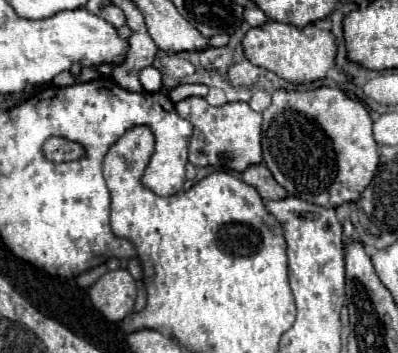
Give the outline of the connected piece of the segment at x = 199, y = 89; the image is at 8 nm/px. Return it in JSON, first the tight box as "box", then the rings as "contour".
{"box":[169,84,209,104],"contour":[[[179,84],[179,86],[175,86],[175,88],[169,90],[169,98],[177,104],[177,102],[181,102],[185,98],[191,98],[191,96],[205,98],[207,96],[207,90],[209,88],[205,84]]]}

